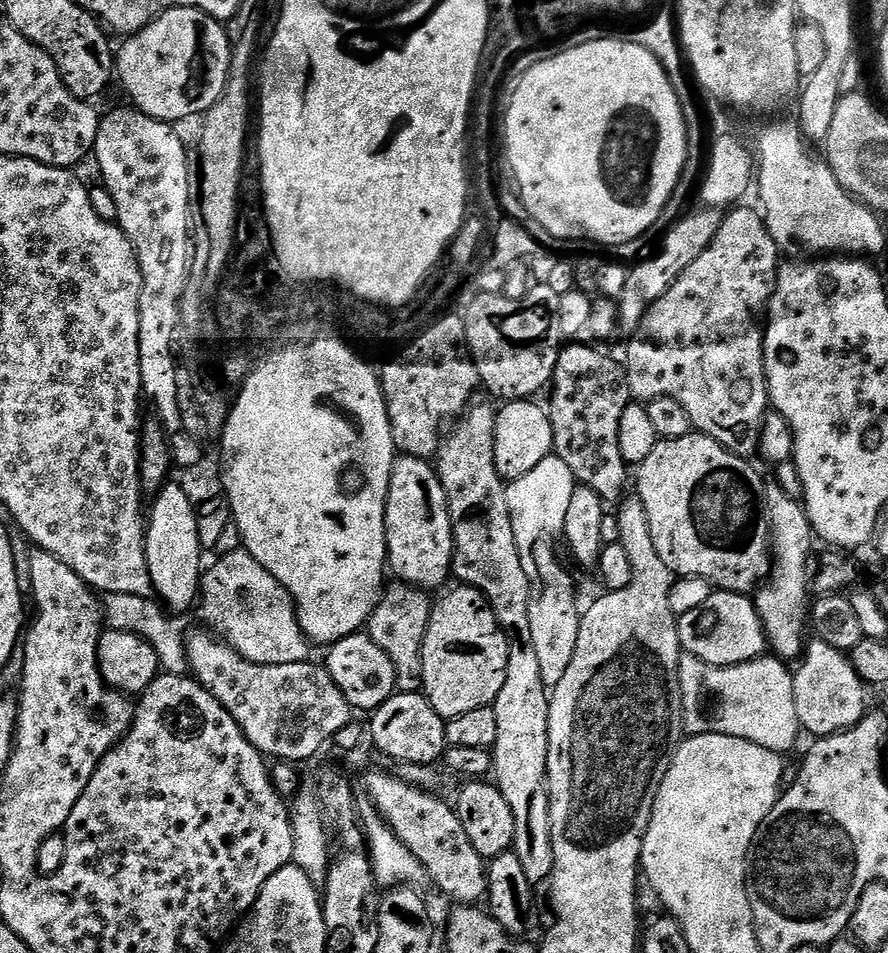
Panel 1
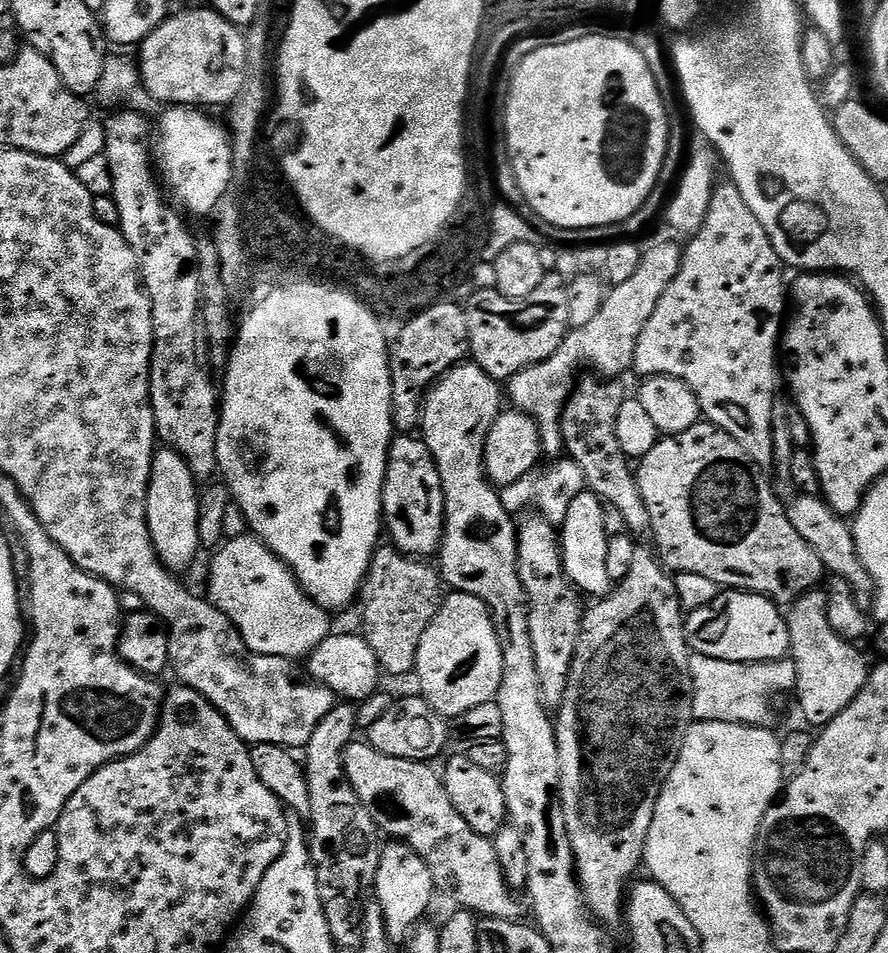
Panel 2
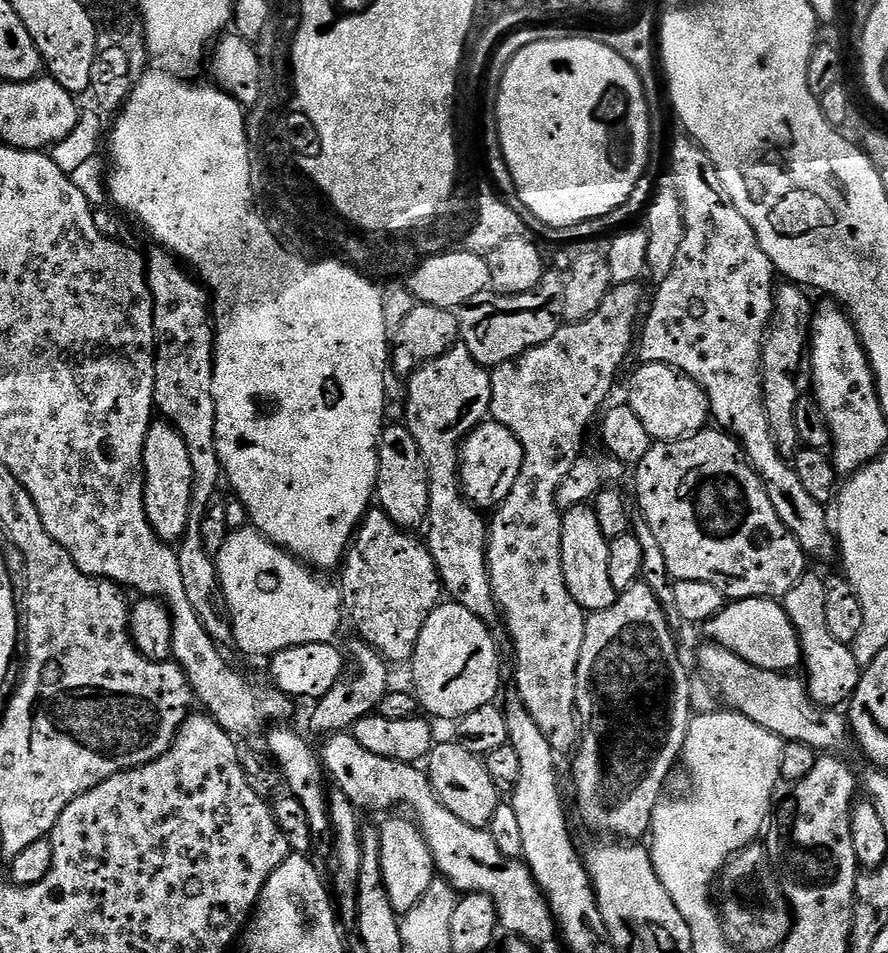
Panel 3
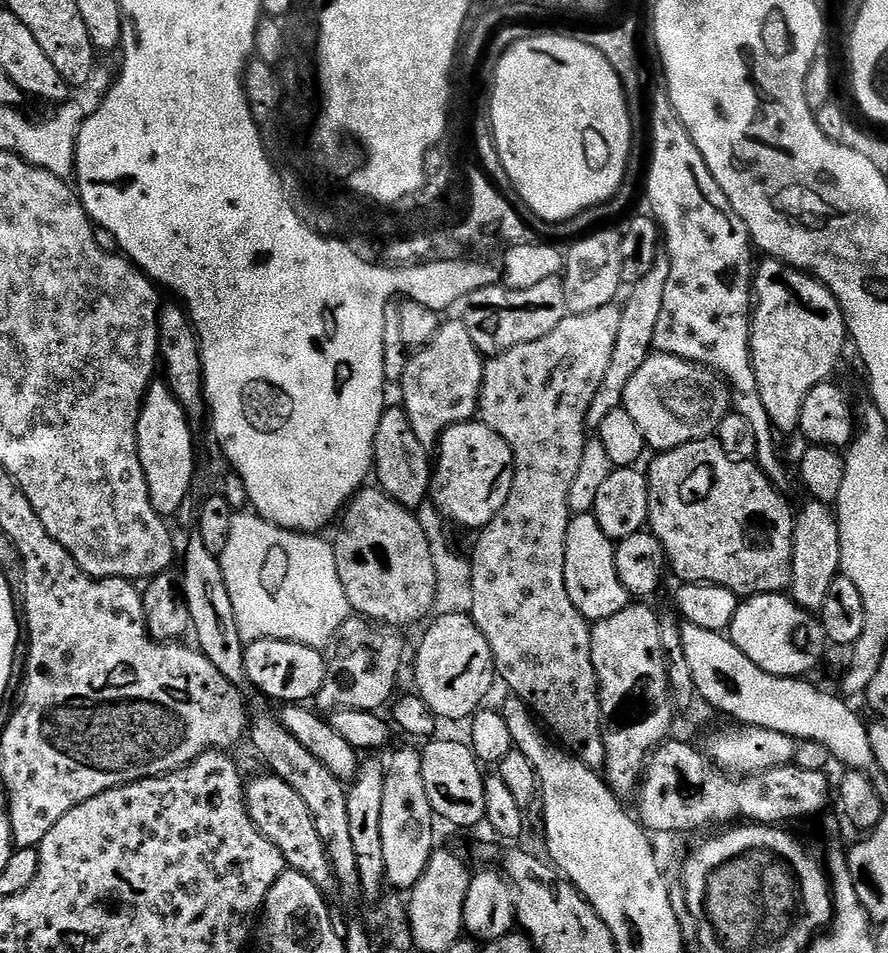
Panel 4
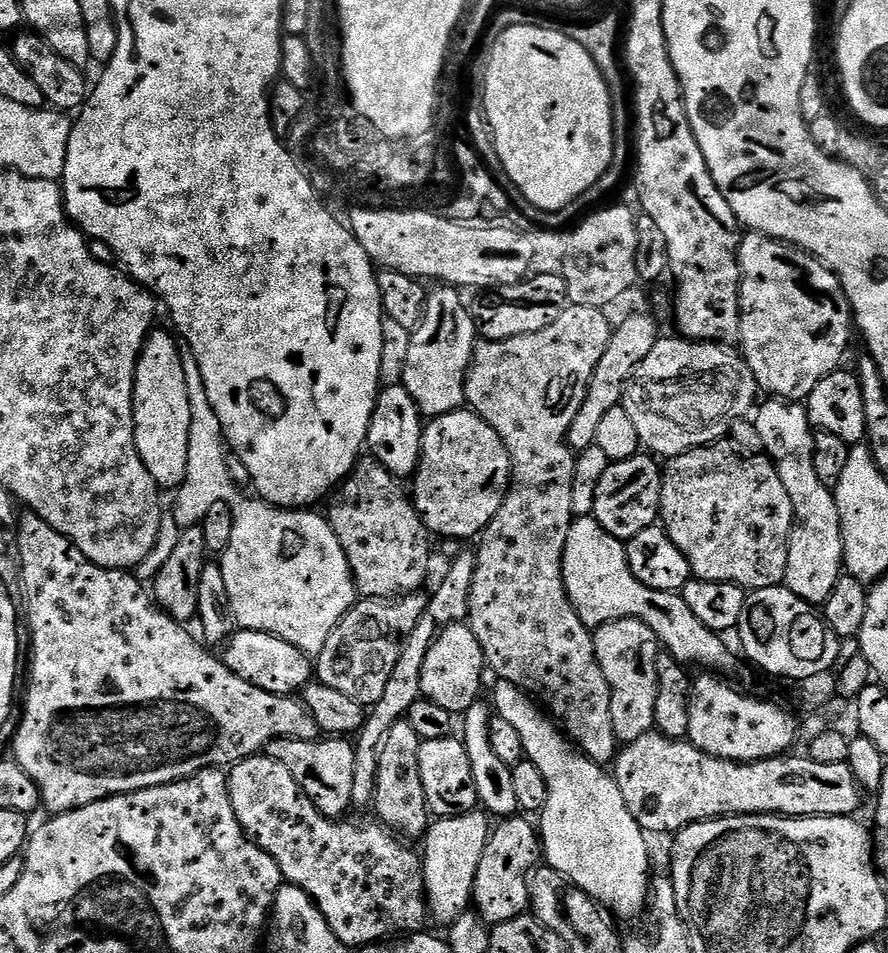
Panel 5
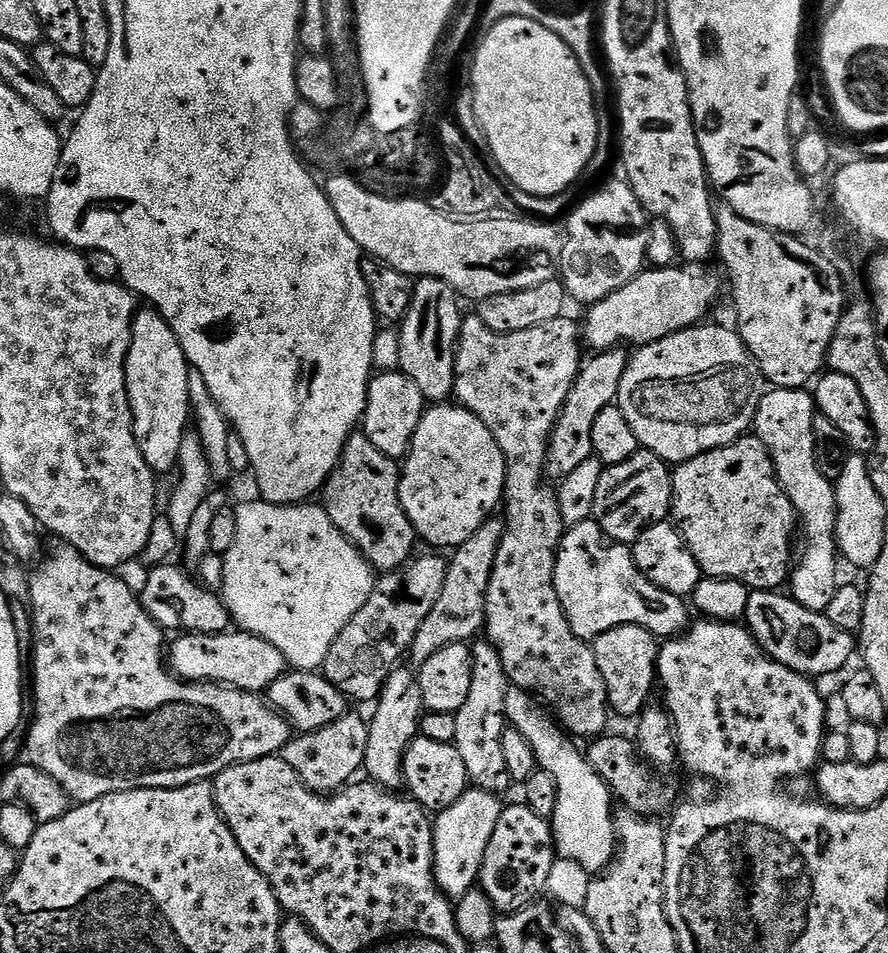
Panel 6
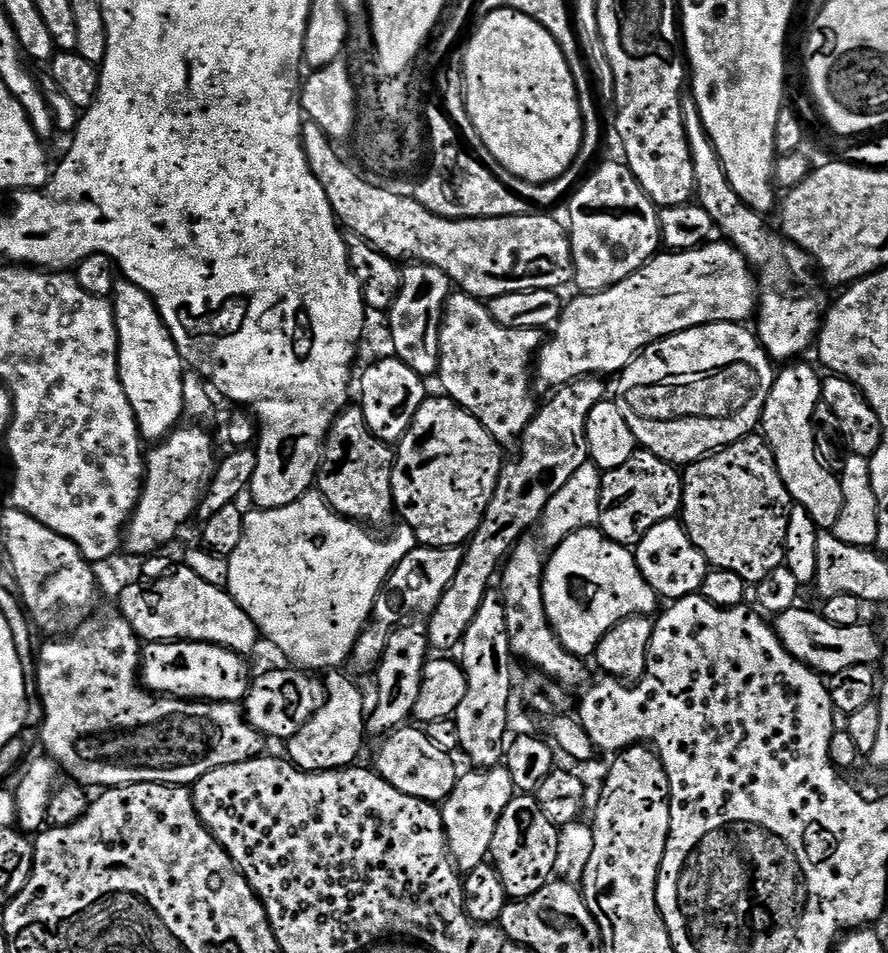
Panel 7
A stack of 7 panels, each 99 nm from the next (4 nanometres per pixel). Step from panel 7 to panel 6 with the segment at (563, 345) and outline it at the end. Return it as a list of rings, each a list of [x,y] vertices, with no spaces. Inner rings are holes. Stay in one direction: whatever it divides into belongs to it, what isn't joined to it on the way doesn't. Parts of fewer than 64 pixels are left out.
[[[685,263],[681,266],[670,268],[649,267],[647,270],[634,277],[626,286],[614,290],[606,298],[599,300],[597,304],[587,309],[588,317],[582,320],[582,336],[592,350],[607,350],[621,346],[643,346],[652,344],[656,340],[666,338],[675,332],[681,332],[684,328],[697,327],[705,319],[704,316],[712,308],[712,303],[720,296],[720,280],[712,272],[707,272],[707,267],[700,264]]]

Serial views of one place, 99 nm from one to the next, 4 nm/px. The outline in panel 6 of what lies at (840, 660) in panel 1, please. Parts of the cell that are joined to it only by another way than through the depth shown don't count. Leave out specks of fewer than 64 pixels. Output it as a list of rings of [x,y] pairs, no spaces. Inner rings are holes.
[[[772,388],[765,391],[762,402],[758,406],[754,421],[754,432],[768,448],[776,467],[776,476],[780,480],[780,485],[784,488],[784,493],[796,508],[796,515],[802,528],[804,524],[804,536],[808,539],[804,544],[804,553],[801,556],[799,553],[798,559],[790,572],[790,595],[802,606],[826,610],[830,606],[838,587],[838,579],[836,580],[836,560],[838,561],[836,489],[833,481],[827,480],[822,474],[822,470],[818,470],[816,443],[814,442],[814,430],[812,429],[812,417],[815,415],[817,415],[816,401],[811,391],[804,388]]]

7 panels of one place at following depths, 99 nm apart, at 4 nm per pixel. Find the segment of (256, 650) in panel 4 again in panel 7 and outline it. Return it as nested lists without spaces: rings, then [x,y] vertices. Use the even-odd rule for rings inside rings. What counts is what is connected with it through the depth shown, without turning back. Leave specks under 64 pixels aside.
[[[166,640],[148,642],[140,653],[140,678],[147,691],[158,696],[172,696],[176,700],[206,700],[213,704],[235,704],[243,701],[252,685],[253,677],[248,676],[248,664],[243,655],[226,650],[217,644],[203,644],[193,640]]]

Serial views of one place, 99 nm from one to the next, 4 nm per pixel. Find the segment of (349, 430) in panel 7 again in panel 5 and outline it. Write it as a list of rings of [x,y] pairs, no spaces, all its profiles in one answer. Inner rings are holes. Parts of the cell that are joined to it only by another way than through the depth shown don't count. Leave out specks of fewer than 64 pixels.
[[[361,462],[339,485],[337,504],[326,512],[328,525],[342,542],[356,591],[364,598],[399,598],[425,587],[430,533],[400,484],[383,464]]]

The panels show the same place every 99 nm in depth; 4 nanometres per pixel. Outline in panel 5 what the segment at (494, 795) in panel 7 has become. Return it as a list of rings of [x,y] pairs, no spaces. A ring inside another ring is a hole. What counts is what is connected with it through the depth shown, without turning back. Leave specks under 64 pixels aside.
[[[480,810],[461,816],[446,816],[437,819],[423,837],[424,894],[428,898],[431,919],[441,920],[441,925],[450,925],[462,912],[469,911],[478,862],[482,862],[482,850],[486,850],[490,835],[487,819],[489,817]]]

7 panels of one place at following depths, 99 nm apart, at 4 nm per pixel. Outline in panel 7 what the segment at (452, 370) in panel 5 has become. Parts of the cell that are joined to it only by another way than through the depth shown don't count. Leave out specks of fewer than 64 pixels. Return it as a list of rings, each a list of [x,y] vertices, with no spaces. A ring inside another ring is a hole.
[[[412,262],[403,269],[400,293],[386,313],[388,328],[392,331],[395,359],[406,362],[410,370],[425,378],[435,377],[440,370],[440,327],[444,317],[444,304],[452,295],[452,280],[442,270],[429,264]]]

